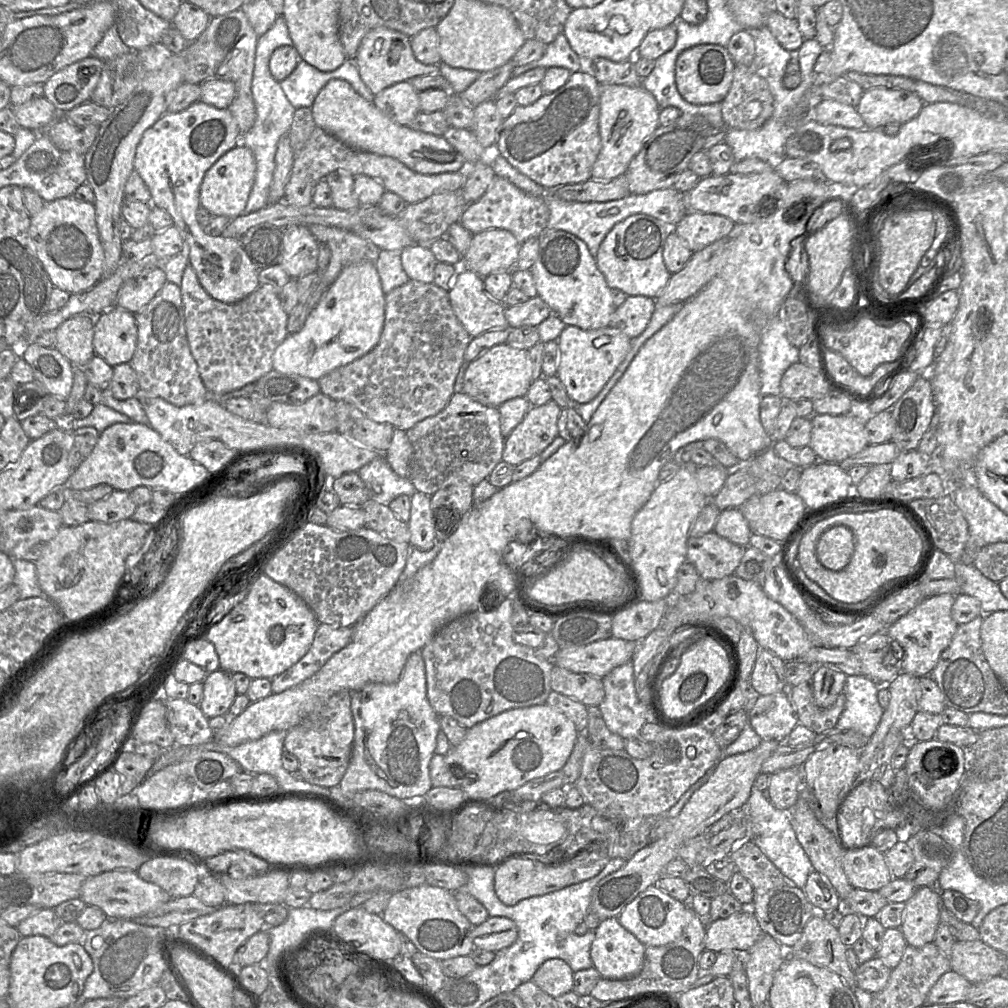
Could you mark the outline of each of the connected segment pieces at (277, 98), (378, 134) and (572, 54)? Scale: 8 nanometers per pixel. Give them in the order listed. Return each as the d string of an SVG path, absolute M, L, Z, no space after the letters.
M278 16L272 27L257 40L252 77L252 95L256 108L256 119L252 128L241 135L243 145L248 147L256 160L255 181L243 214L256 212L268 205L268 193L275 170L275 155L281 136L290 130L295 108L284 94L280 83L275 80L269 69L269 60L273 51L280 46L294 46L283 16Z
M331 79L320 90L311 107L316 126L332 134L349 147L397 159L409 169L425 175L459 172L469 166L463 155L443 136L416 131L399 125L373 103L362 98L342 79Z
M561 33L547 45L544 55L539 60L515 67L512 76L519 76L537 67L564 67L573 73L584 68L584 60L571 48L566 36Z

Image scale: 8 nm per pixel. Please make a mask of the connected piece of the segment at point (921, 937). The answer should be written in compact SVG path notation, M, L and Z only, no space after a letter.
M937 887L917 888L905 902L901 929L906 943L922 947L932 943L940 924L940 891Z

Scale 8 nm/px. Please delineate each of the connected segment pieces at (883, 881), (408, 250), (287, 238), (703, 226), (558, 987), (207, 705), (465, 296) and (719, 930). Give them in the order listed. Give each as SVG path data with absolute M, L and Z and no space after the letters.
M872 845L844 849L842 866L853 888L878 891L894 878L884 854Z
M411 244L400 252L401 263L410 280L423 283L434 281L437 260L426 244Z
M309 227L284 228L280 266L294 279L318 271L319 245Z
M687 213L675 227L670 228L692 252L697 252L728 236L734 226L733 221L721 215Z
M551 958L538 967L531 981L548 995L557 998L572 990L573 974L564 960Z
M218 669L207 673L203 680L203 693L199 707L208 719L226 715L236 695L231 674Z
M458 267L448 293L453 311L473 338L492 329L508 327L506 306L488 295L483 278L473 271Z
M737 912L725 919L710 921L706 926L706 950L749 951L764 934L754 914Z

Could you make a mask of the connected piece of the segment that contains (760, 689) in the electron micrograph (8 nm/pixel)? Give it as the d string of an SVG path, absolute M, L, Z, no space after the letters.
M760 647L751 673L750 683L758 695L765 696L785 691L787 688L785 661L773 652Z

